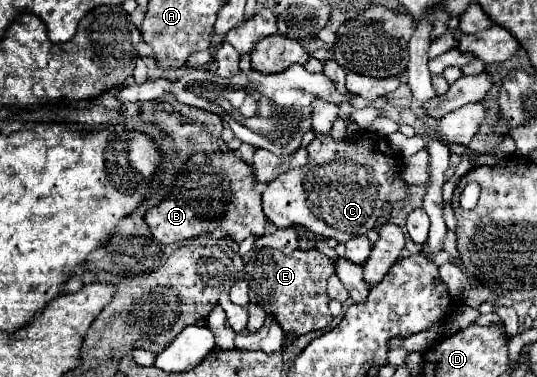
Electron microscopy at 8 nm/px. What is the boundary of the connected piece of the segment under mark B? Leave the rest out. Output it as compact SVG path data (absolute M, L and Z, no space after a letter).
M226 151L224 157L198 157L194 153L174 175L172 191L158 205L146 211L144 221L154 239L164 245L210 235L216 227L222 229L226 239L236 243L246 237L262 237L266 233L266 217L262 215L260 197L254 185L256 179L252 167L234 157L232 151Z

